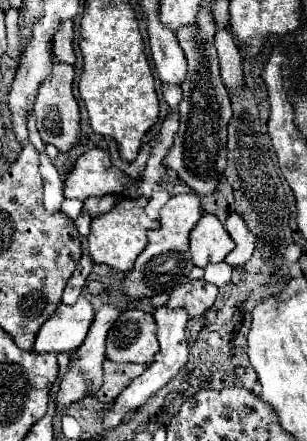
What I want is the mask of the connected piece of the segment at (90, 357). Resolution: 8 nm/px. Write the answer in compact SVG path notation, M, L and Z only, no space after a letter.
M103 304L93 318L91 330L87 332L87 338L83 340L83 344L75 350L75 356L69 362L69 370L65 372L65 376L59 382L59 390L55 394L55 406L57 410L67 410L71 404L83 400L85 396L93 396L99 386L103 384L103 360L105 360L105 338L107 338L107 330L111 328L111 324L115 322L115 318L121 312L113 306L113 304Z

